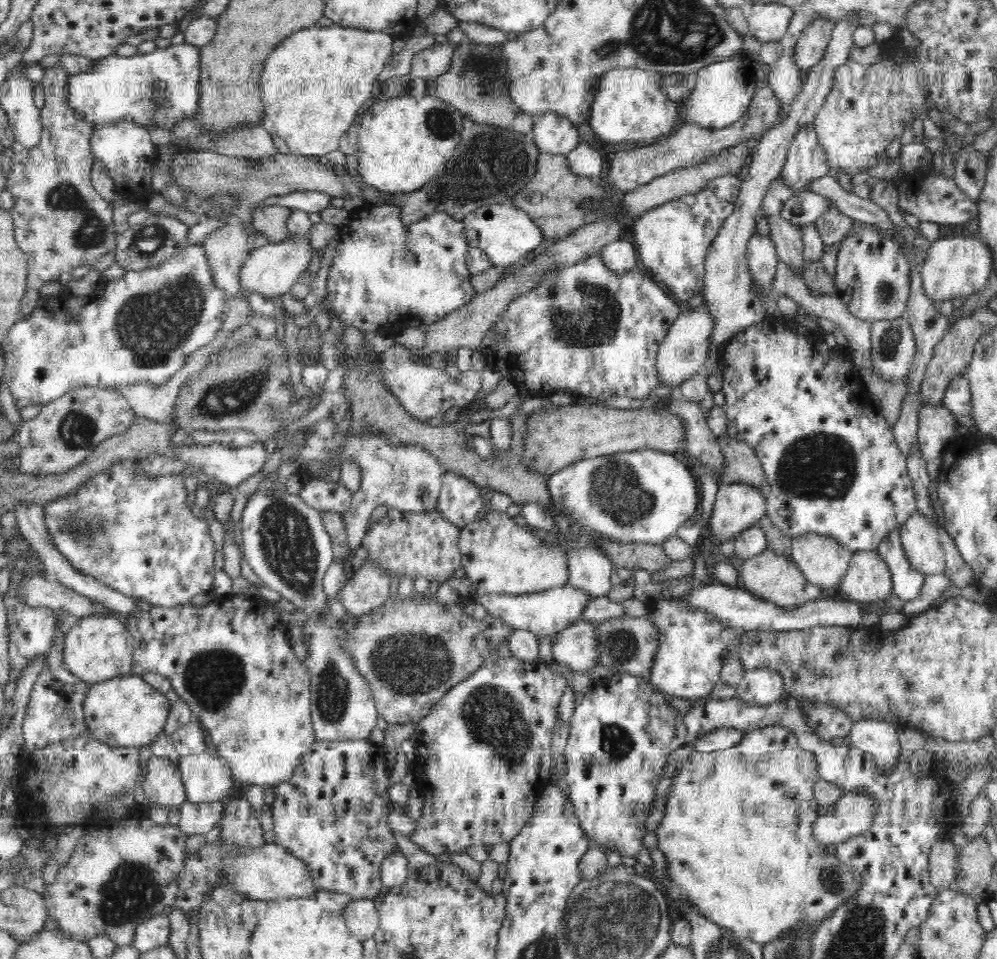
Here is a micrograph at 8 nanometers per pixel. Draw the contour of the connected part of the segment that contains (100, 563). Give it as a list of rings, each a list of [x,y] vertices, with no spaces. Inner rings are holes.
[[[126,458],[112,468],[98,472],[84,482],[80,490],[66,498],[48,502],[44,509],[44,523],[60,554],[80,573],[90,575],[110,588],[144,600],[157,607],[173,607],[214,587],[214,542],[208,522],[198,519],[186,505],[185,477],[178,474],[146,478],[139,472],[140,458]]]

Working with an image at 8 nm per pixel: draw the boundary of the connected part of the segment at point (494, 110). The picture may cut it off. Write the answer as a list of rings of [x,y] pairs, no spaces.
[[[466,40],[460,42],[455,46],[448,70],[434,77],[433,81],[434,86],[426,80],[426,86],[430,87],[428,95],[447,102],[478,124],[492,124],[527,134],[531,132],[537,119],[522,111],[510,97],[508,59],[502,53],[500,44],[488,45]]]

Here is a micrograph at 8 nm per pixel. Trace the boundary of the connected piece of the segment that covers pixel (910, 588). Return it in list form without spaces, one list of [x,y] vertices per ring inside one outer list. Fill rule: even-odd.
[[[899,530],[890,532],[877,548],[878,553],[888,566],[892,581],[891,594],[904,604],[918,598],[922,584],[924,584],[924,574],[911,568],[906,558]]]

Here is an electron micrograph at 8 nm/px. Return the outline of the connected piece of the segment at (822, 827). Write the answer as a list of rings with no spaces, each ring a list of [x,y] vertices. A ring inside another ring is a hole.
[[[864,793],[844,795],[830,812],[816,819],[812,837],[824,847],[840,845],[872,826],[876,806],[878,803]]]

